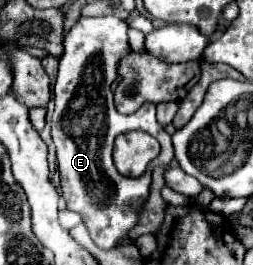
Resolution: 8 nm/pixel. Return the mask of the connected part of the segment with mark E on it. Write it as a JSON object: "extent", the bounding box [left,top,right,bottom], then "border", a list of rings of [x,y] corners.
{"extent":[51,17,173,249],"border":[[[79,17],[77,23],[69,29],[65,37],[65,53],[59,61],[59,73],[53,87],[53,101],[55,111],[51,119],[51,137],[57,147],[57,169],[61,175],[61,191],[67,201],[69,211],[77,211],[83,217],[83,223],[89,231],[89,237],[99,249],[113,249],[117,247],[125,235],[137,225],[139,211],[143,209],[149,191],[151,191],[151,171],[143,175],[143,179],[127,179],[123,177],[111,159],[113,141],[117,135],[141,129],[149,135],[153,135],[161,143],[161,155],[159,155],[159,167],[167,167],[173,159],[173,145],[171,137],[165,133],[165,129],[155,119],[155,105],[147,103],[133,115],[121,115],[113,107],[113,91],[111,85],[117,77],[117,61],[127,53],[129,41],[127,41],[127,23],[121,19],[101,19],[101,17]]]}

